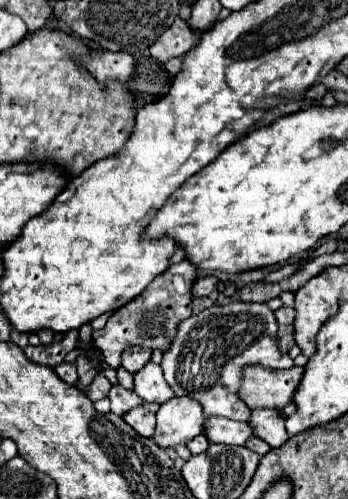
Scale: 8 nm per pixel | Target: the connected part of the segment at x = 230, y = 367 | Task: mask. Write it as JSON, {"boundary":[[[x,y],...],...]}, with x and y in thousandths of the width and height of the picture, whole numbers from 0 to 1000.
{"boundary":[[[672,601],[672,609],[655,613],[580,621],[569,633],[534,637],[534,645],[511,653],[511,669],[466,717],[471,758],[506,794],[540,794],[580,810],[586,842],[644,834],[707,846],[724,822],[684,798],[684,774],[695,774],[701,741],[718,733],[764,733],[782,741],[845,733],[828,709],[805,709],[793,693],[793,661],[799,649],[787,625],[764,609]]]}

